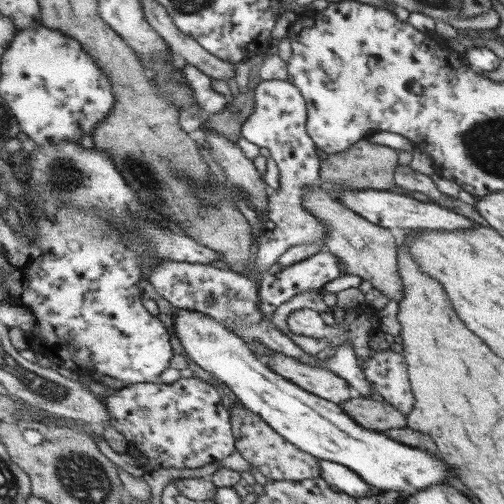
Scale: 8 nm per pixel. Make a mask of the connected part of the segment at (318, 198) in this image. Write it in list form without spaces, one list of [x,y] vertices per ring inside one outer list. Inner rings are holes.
[[[317,183],[305,187],[303,205],[309,213],[317,216],[319,221],[325,224],[326,250],[332,252],[345,266],[343,274],[368,280],[389,299],[400,301],[404,298],[404,283],[399,274],[399,246],[396,245],[390,229],[372,224],[362,215],[346,208],[346,205],[326,194]]]

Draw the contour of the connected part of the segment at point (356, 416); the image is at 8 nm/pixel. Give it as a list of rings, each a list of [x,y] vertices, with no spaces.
[[[354,395],[340,405],[358,424],[368,430],[383,432],[407,427],[406,415],[386,401],[379,402]]]

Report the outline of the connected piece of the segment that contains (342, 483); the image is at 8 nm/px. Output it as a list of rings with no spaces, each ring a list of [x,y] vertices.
[[[320,460],[320,467],[321,477],[347,495],[363,497],[370,488],[362,476],[346,465],[338,464],[336,461]]]

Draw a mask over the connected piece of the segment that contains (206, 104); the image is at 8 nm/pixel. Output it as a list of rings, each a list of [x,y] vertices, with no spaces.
[[[186,65],[184,70],[186,70],[186,78],[188,78],[189,86],[192,87],[199,107],[208,114],[220,114],[228,108],[231,96],[222,95],[214,90],[212,86],[214,78],[207,76],[193,65]]]

